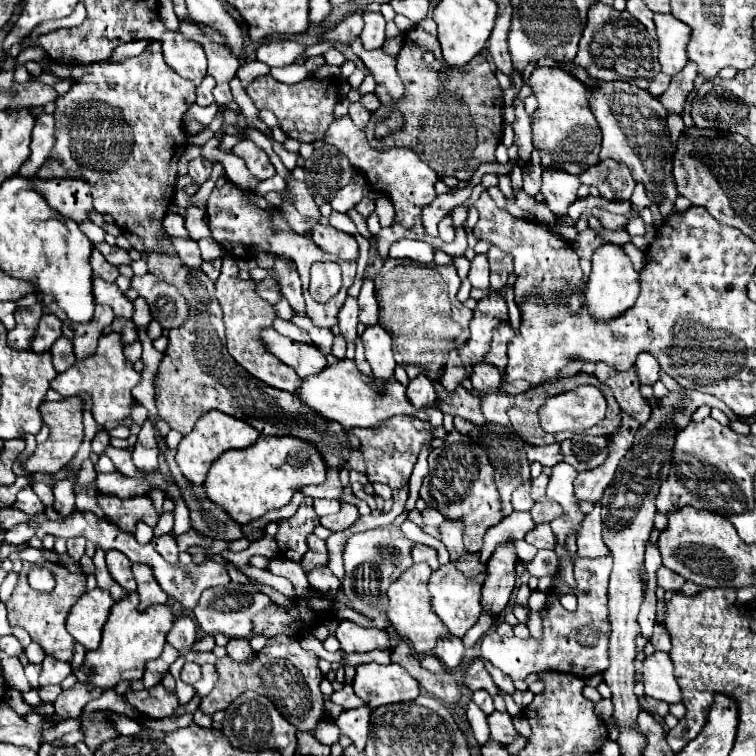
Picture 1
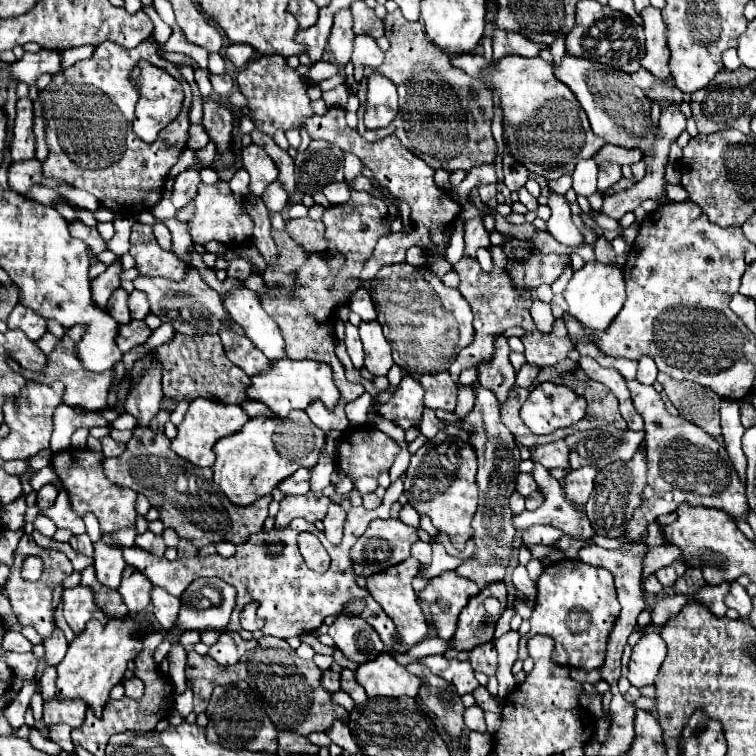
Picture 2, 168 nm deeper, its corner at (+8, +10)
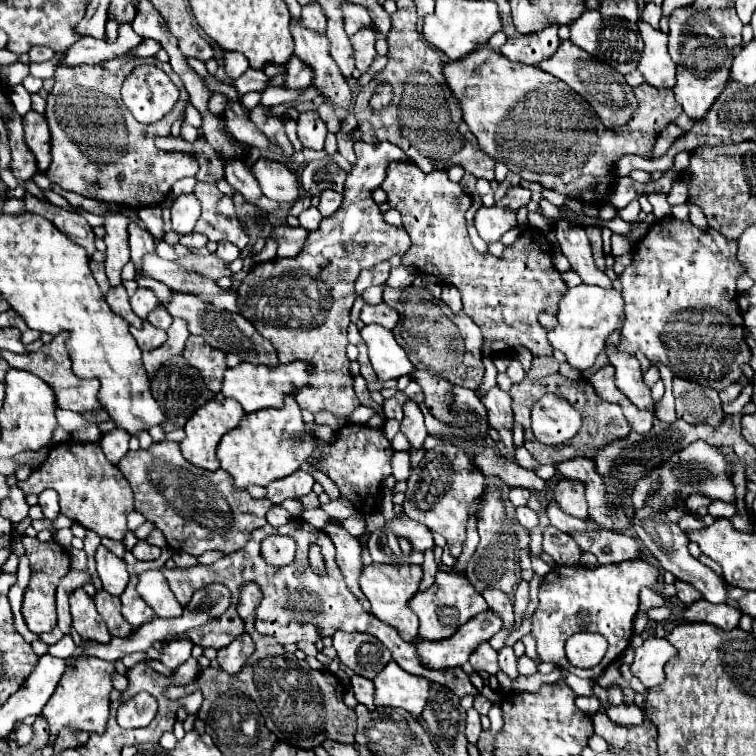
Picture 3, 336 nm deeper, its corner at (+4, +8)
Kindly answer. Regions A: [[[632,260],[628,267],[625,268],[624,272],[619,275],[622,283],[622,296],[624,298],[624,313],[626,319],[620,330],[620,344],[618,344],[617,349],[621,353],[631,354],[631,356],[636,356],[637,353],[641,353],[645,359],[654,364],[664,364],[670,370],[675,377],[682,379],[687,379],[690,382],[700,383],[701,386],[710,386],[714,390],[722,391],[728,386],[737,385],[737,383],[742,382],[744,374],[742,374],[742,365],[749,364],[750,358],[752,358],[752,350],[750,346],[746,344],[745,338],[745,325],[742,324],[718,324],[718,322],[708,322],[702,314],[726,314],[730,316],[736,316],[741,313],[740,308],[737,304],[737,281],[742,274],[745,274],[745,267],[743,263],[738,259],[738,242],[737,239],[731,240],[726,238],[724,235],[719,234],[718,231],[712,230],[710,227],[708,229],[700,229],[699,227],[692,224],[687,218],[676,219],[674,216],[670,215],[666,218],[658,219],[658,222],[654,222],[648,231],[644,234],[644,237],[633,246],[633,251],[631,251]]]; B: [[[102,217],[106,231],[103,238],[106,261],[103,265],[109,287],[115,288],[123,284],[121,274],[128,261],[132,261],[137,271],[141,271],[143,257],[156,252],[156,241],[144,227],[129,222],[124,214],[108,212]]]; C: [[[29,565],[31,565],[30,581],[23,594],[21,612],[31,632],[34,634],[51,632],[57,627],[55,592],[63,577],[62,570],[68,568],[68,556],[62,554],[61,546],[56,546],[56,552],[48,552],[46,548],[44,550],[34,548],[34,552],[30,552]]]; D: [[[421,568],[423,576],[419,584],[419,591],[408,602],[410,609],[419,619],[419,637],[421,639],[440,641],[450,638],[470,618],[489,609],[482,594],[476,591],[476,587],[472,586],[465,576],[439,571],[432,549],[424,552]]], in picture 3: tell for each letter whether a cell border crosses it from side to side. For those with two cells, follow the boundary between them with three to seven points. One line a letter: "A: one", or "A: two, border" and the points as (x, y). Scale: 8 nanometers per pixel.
A: one
B: two, border (130, 222), (126, 228), (131, 260)
C: one
D: two, border (439, 571), (428, 587), (419, 590)

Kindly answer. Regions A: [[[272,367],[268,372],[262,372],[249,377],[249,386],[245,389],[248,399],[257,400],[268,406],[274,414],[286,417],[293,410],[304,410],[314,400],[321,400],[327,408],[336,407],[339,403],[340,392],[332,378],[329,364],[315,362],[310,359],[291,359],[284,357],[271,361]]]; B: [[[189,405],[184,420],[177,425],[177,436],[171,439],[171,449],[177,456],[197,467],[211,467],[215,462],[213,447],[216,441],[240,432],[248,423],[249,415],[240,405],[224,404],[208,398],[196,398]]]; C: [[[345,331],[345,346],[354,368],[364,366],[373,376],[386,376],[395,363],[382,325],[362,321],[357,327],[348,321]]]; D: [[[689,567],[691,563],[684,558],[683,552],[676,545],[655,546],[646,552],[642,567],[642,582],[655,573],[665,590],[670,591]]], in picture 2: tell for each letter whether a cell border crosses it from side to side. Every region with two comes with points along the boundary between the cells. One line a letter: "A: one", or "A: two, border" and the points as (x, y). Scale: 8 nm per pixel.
A: one
B: one
C: two, border (359, 327), (358, 335), (364, 352), (364, 365)
D: two, border (688, 567), (681, 562), (673, 561), (654, 572)

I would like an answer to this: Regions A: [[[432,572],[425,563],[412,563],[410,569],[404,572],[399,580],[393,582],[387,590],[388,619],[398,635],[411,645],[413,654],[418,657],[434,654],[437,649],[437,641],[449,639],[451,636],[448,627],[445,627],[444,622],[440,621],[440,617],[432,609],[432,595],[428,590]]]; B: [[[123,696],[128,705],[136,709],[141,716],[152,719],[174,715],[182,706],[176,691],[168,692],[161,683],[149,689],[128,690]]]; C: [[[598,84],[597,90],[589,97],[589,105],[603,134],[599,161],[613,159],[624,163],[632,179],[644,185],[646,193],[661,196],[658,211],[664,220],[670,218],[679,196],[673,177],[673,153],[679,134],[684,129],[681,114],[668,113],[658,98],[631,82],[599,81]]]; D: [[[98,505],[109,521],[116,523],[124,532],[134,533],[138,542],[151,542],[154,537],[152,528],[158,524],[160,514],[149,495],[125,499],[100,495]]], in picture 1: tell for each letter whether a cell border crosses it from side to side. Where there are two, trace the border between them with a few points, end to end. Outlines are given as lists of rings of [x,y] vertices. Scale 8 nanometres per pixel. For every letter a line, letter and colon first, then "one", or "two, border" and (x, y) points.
A: one
B: one
C: two, border (669, 113), (666, 117), (666, 126), (670, 140), (674, 145)
D: two, border (152, 527), (140, 520), (134, 526), (133, 532)

